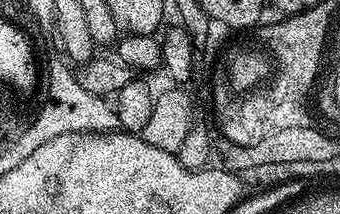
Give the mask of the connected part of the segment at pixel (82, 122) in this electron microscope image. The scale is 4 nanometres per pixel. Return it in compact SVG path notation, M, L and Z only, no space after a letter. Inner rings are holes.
M53 58L46 69L46 77L51 80L51 102L43 110L39 124L35 126L35 132L29 132L29 136L23 140L25 146L21 150L35 150L52 138L62 134L85 132L115 132L120 129L116 107L106 97L91 94L85 91L78 82L76 73L70 70L59 60Z

